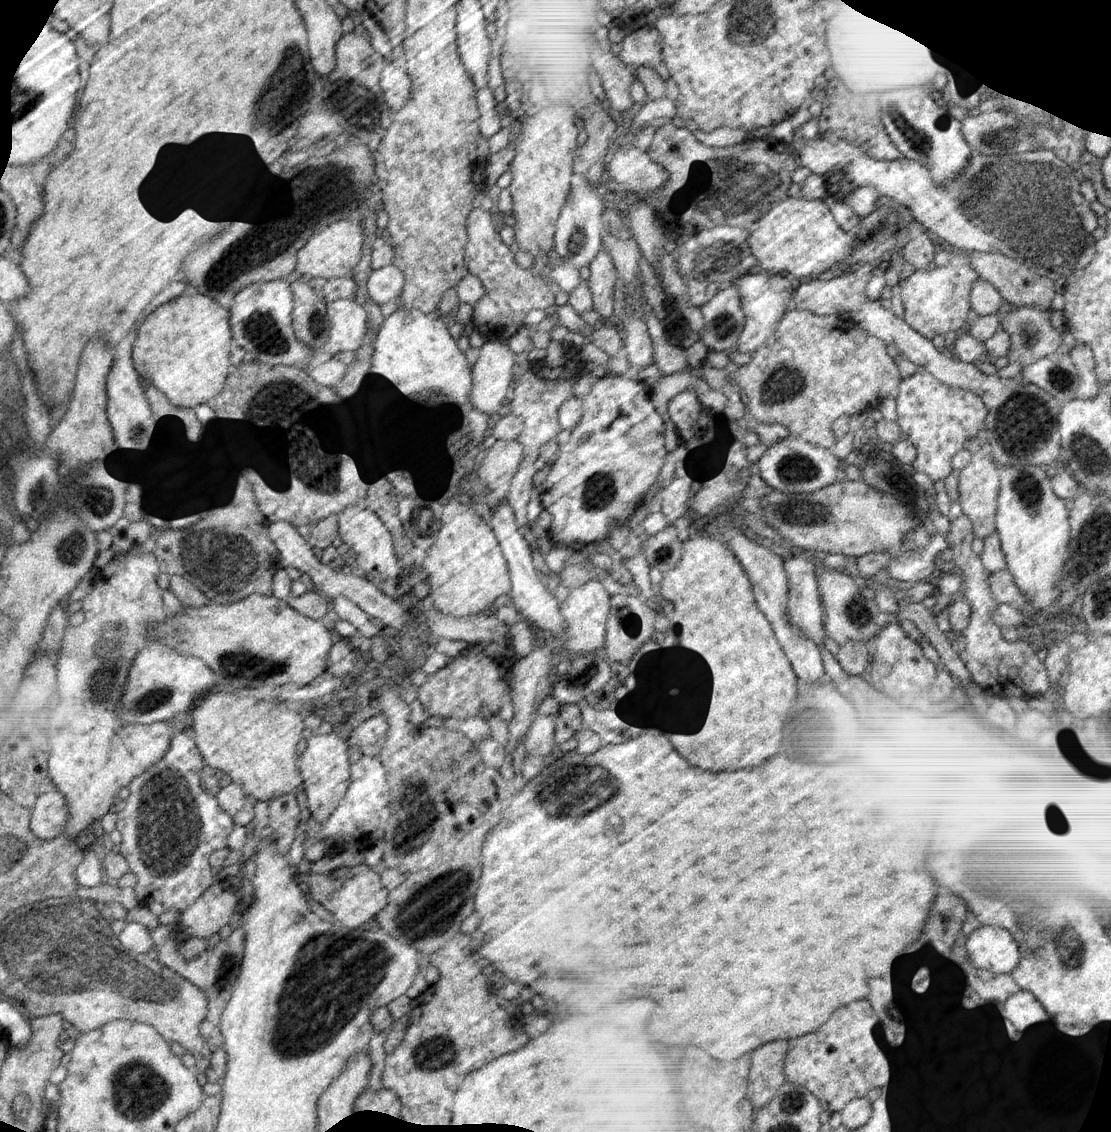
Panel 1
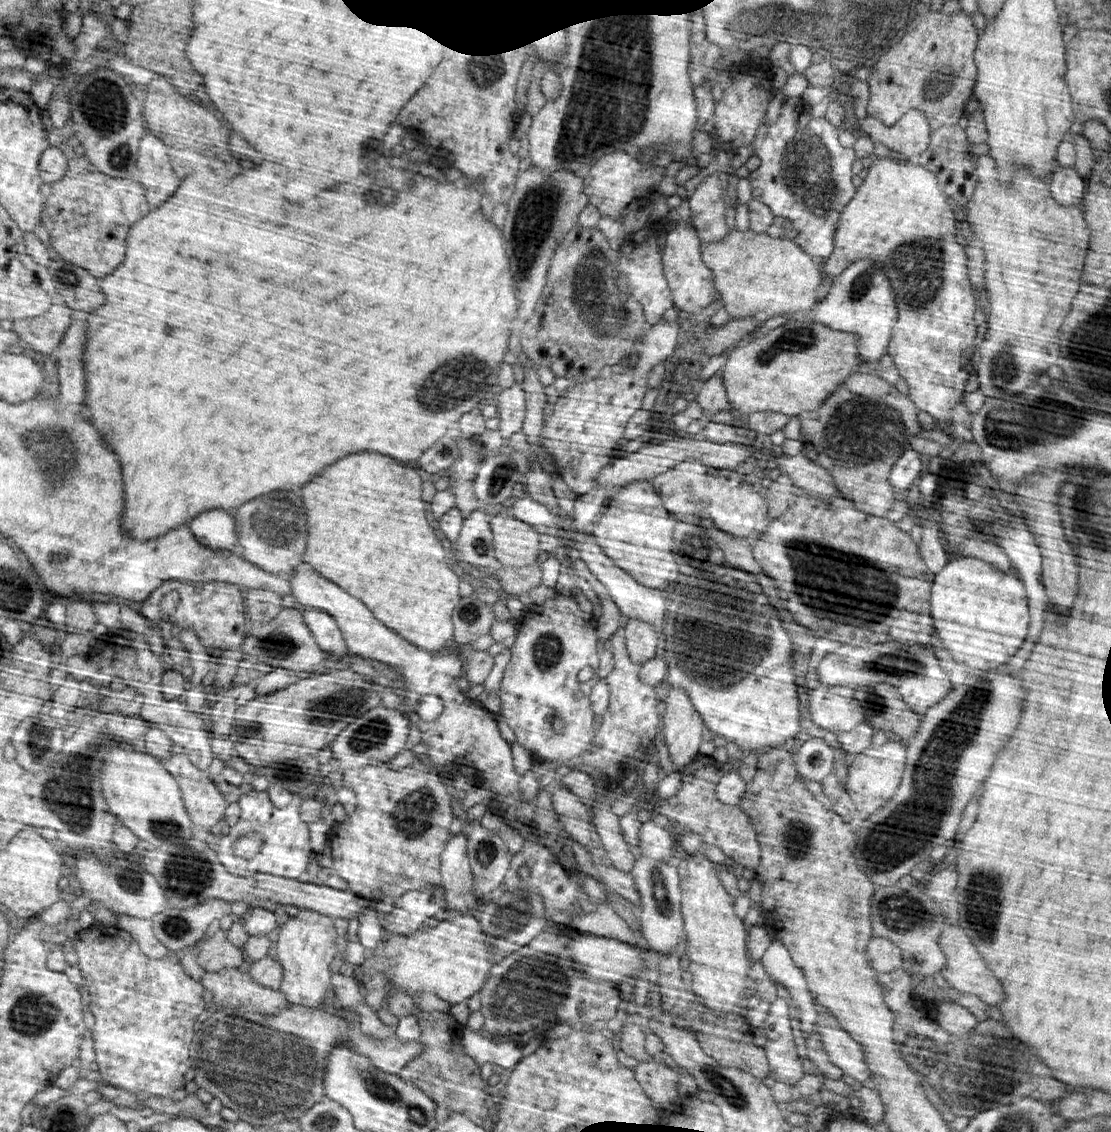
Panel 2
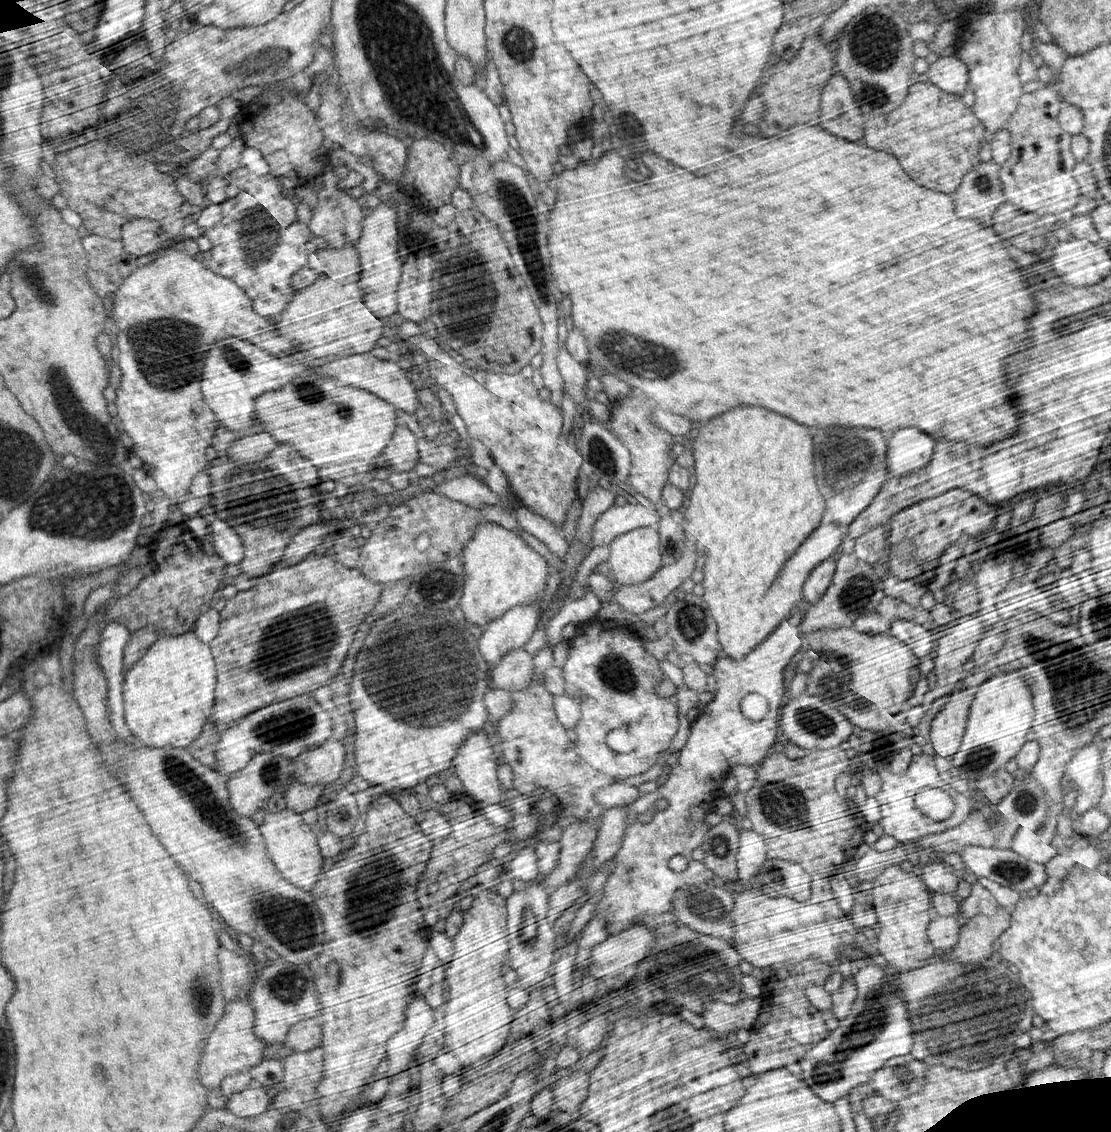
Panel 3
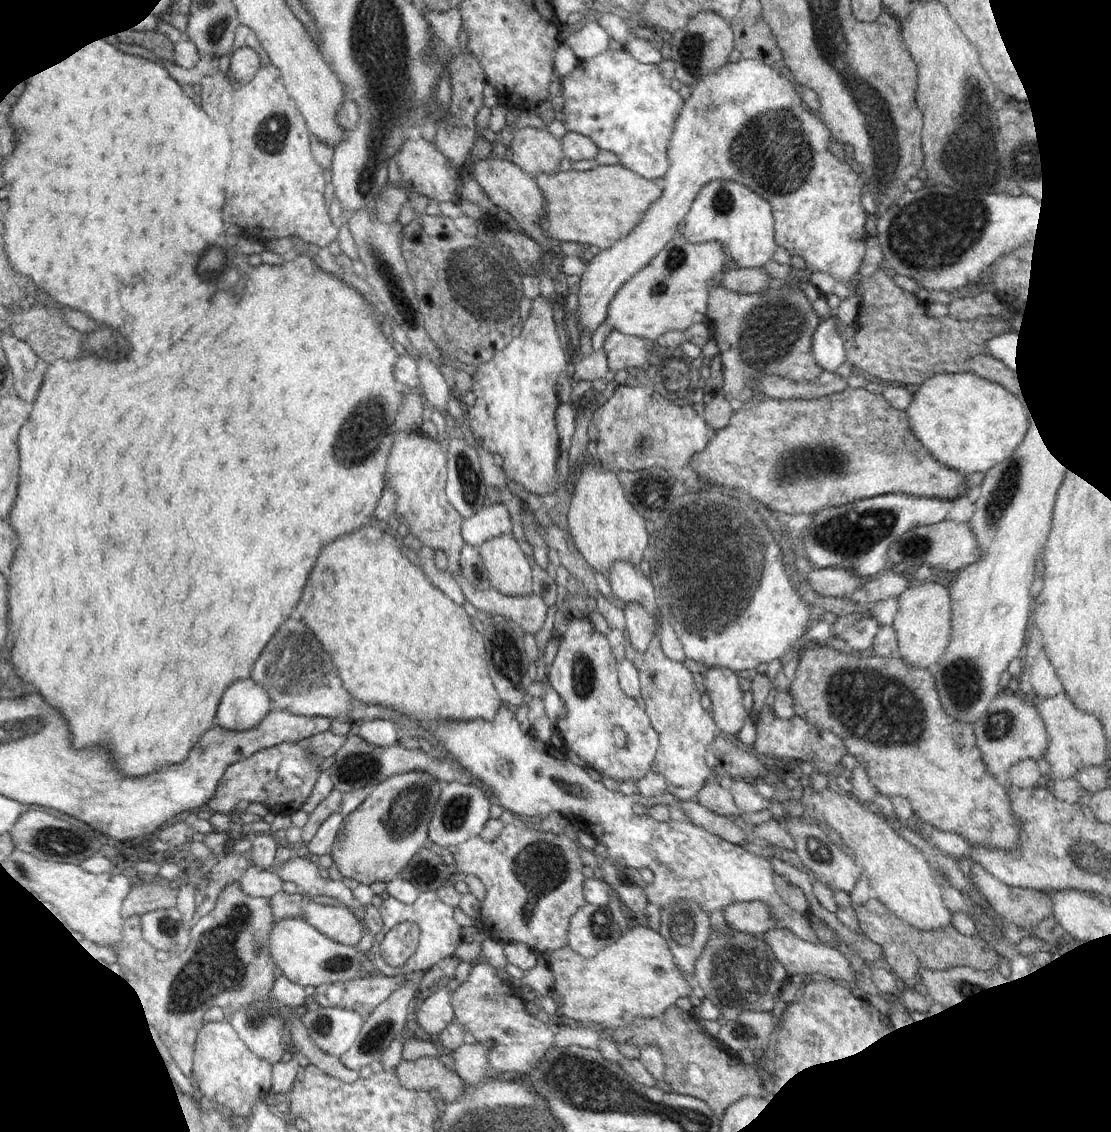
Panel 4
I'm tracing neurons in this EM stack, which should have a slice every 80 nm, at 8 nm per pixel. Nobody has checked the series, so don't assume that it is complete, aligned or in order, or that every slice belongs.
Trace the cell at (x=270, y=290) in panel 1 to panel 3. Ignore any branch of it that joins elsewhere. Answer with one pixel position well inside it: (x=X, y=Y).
(x=287, y=728)

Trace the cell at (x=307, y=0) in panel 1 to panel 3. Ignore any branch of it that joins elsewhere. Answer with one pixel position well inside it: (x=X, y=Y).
(x=234, y=1048)

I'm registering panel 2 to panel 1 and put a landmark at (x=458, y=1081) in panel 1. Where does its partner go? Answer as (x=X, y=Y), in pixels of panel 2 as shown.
(x=444, y=53)

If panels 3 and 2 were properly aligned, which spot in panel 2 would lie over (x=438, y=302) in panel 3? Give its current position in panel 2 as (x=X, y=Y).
(x=634, y=302)

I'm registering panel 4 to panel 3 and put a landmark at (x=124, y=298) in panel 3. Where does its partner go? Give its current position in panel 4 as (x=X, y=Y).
(x=769, y=78)

